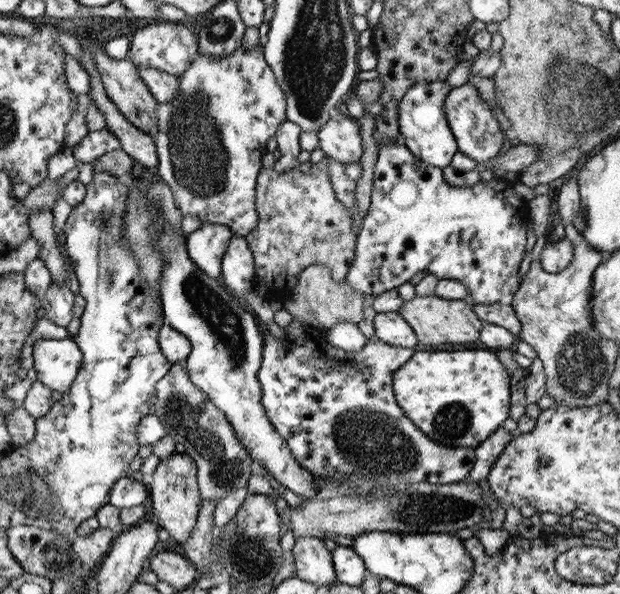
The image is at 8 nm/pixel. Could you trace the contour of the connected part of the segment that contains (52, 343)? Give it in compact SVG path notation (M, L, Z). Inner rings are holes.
M72 336L38 339L30 350L37 382L49 387L50 391L67 392L81 365L81 352Z

